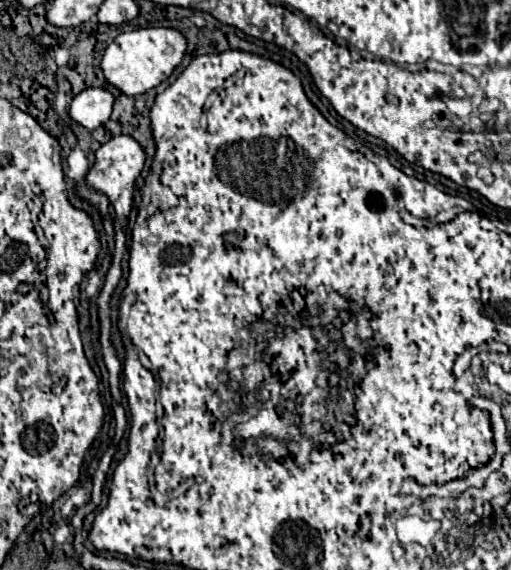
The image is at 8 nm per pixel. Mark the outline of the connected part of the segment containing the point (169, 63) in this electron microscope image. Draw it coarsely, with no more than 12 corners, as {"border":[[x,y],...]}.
{"border":[[176,29],[120,33],[102,71],[124,95],[166,81],[182,63]]}

